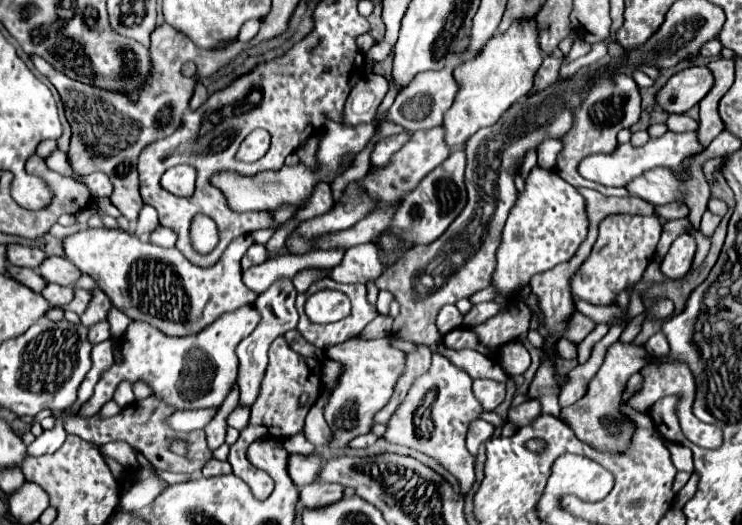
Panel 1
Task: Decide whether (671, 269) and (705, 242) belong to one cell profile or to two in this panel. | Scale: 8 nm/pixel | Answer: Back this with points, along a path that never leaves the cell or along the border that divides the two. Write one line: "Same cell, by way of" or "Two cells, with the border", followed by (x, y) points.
Two cells, with the border (686, 232), (696, 239), (697, 244), (697, 250), (695, 253), (693, 267), (690, 271), (690, 274)

